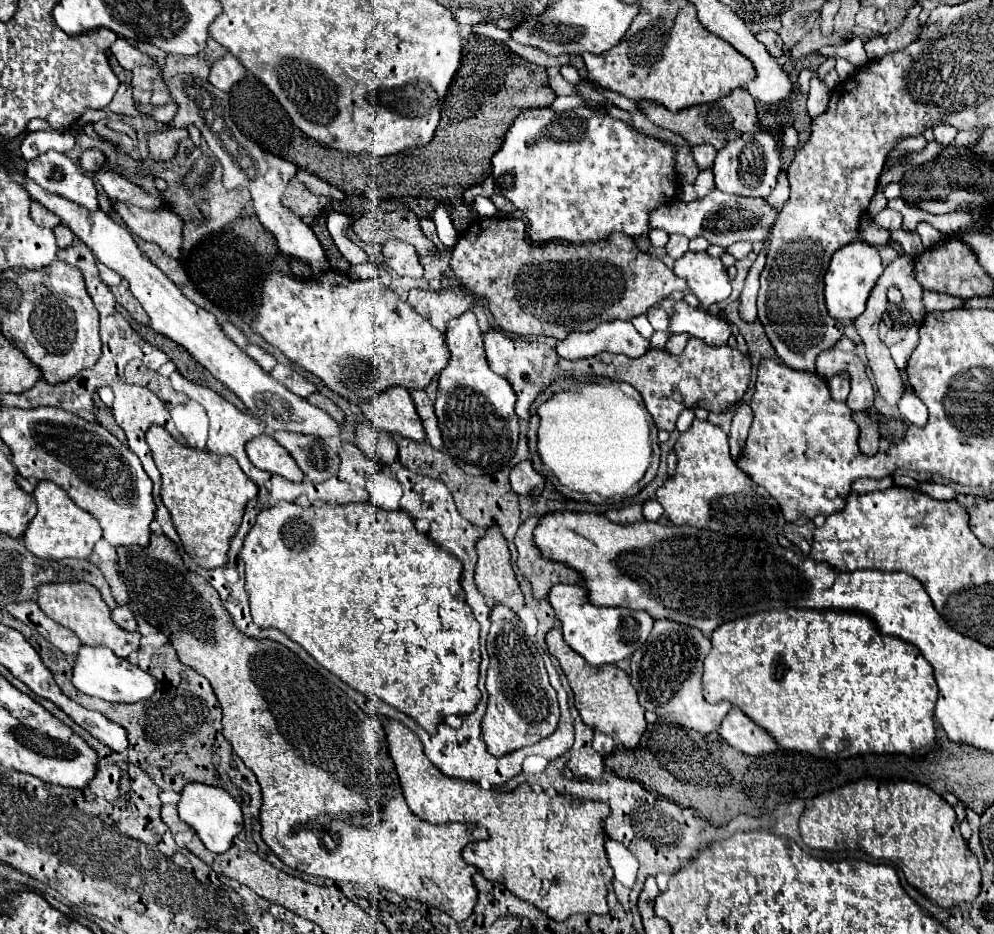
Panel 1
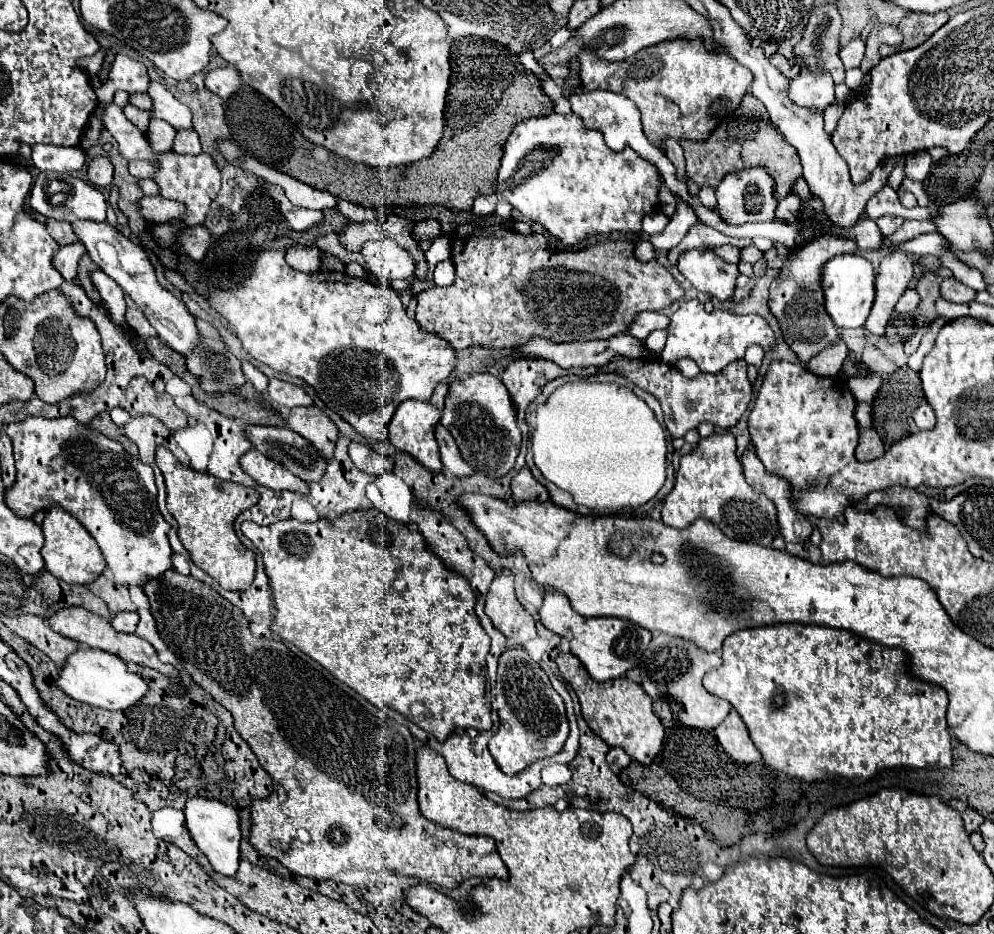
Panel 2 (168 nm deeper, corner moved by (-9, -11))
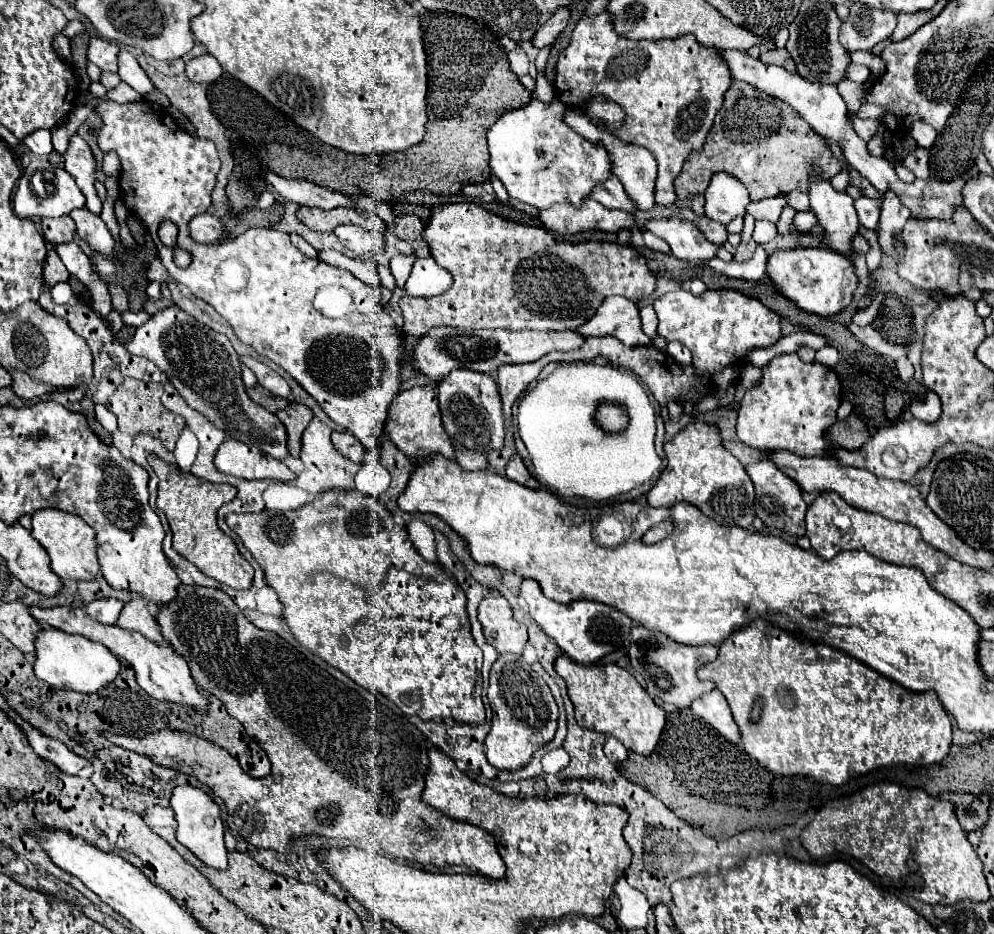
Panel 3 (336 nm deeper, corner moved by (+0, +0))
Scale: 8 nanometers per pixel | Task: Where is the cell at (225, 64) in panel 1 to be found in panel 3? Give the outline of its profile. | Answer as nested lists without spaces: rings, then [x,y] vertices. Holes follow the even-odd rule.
[[[210,54],[192,58],[186,64],[186,76],[198,84],[210,84],[214,80],[218,80],[222,74],[222,66],[218,64],[218,60]]]

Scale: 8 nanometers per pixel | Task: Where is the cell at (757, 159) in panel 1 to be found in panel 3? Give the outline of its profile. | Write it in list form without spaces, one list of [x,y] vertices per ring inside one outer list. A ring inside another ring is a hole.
[[[720,172],[716,174],[716,178],[712,178],[704,198],[706,198],[704,206],[706,216],[722,224],[728,224],[736,216],[744,216],[746,206],[750,202],[744,184],[740,184],[738,178],[726,172]]]

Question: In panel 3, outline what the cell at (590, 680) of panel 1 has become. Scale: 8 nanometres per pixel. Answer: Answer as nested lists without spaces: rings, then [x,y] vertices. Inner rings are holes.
[[[566,654],[558,656],[554,670],[564,678],[568,686],[568,696],[574,704],[576,720],[582,728],[610,734],[636,754],[648,756],[656,748],[666,726],[666,712],[648,696],[648,692],[630,672],[616,664],[580,666],[574,664]]]

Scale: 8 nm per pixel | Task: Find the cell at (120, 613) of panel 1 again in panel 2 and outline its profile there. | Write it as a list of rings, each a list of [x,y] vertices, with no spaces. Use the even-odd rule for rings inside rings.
[[[117,613],[115,617],[113,617],[113,621],[111,621],[111,625],[115,627],[115,631],[119,631],[119,633],[135,633],[135,629],[137,629],[137,621],[139,621],[139,615],[137,613]]]

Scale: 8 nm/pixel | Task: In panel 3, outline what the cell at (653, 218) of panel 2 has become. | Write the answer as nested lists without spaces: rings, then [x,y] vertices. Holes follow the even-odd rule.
[[[610,178],[608,182],[604,182],[604,186],[596,186],[596,190],[592,190],[592,194],[588,198],[594,198],[596,202],[604,204],[606,208],[616,208],[616,210],[624,210],[624,212],[636,212],[634,202],[626,196],[620,180]]]

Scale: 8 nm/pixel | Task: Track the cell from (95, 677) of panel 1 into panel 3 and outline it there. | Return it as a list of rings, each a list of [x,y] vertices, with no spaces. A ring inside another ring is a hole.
[[[42,628],[36,636],[36,662],[34,662],[34,674],[36,678],[44,680],[52,688],[62,690],[74,690],[82,694],[92,694],[100,688],[104,688],[112,678],[120,672],[118,658],[100,642],[92,642],[84,636],[74,636],[60,632],[56,628]]]

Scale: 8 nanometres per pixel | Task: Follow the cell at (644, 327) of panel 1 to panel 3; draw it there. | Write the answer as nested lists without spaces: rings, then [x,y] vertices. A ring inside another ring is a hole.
[[[648,306],[648,308],[640,308],[640,318],[642,318],[642,330],[644,334],[648,336],[654,336],[656,334],[656,324],[658,324],[658,318],[654,314],[654,310]]]

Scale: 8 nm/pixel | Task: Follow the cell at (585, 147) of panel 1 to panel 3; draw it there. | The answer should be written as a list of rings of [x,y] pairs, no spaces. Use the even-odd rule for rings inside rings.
[[[532,98],[518,110],[504,112],[488,130],[489,165],[506,186],[510,198],[532,204],[540,210],[556,202],[580,206],[590,190],[612,176],[608,152],[600,144],[590,144],[562,120],[564,104],[554,100],[546,106]]]

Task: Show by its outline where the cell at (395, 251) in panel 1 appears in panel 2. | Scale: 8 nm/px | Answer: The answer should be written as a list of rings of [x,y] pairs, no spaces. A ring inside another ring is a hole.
[[[391,239],[369,241],[361,249],[367,269],[381,281],[409,279],[415,275],[415,261],[409,251],[399,247]]]

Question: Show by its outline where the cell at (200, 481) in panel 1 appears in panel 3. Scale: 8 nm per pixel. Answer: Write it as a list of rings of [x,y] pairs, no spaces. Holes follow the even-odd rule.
[[[148,456],[148,464],[158,476],[158,500],[156,506],[166,514],[170,530],[172,530],[172,548],[192,562],[206,576],[236,588],[246,590],[252,586],[252,566],[240,556],[236,544],[230,536],[226,536],[216,524],[216,512],[220,506],[228,504],[236,496],[236,488],[228,484],[212,484],[208,480],[200,480],[194,474],[184,474],[176,466],[166,464],[156,456]]]

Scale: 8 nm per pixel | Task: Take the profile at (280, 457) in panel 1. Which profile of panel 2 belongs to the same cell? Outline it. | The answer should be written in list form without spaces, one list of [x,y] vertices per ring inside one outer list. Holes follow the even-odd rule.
[[[251,449],[249,453],[241,457],[241,467],[259,485],[265,485],[269,489],[275,489],[275,491],[287,489],[287,491],[297,491],[303,495],[309,493],[309,485],[305,481],[289,473],[289,469],[285,469],[281,463],[265,457],[263,453],[257,453],[255,449]]]

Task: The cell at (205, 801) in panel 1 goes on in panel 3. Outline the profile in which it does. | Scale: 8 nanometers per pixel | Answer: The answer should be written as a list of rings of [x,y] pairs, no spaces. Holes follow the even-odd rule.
[[[184,784],[184,786],[176,786],[172,790],[170,806],[172,806],[176,822],[178,822],[178,826],[176,826],[176,840],[182,846],[186,846],[206,866],[224,870],[228,866],[226,846],[224,846],[224,826],[222,826],[220,810],[212,802],[212,798],[206,792],[202,792],[200,788]]]

